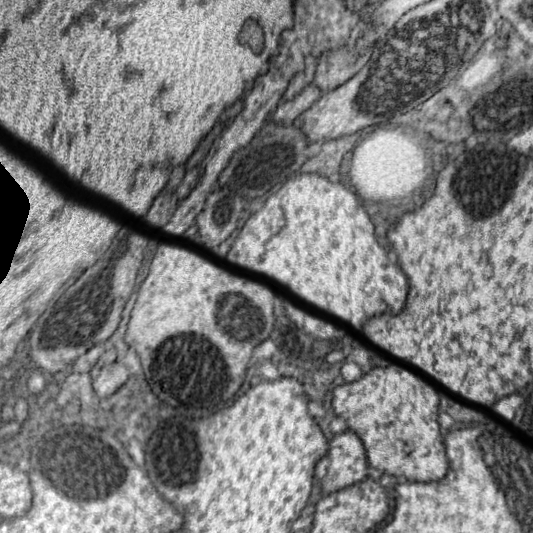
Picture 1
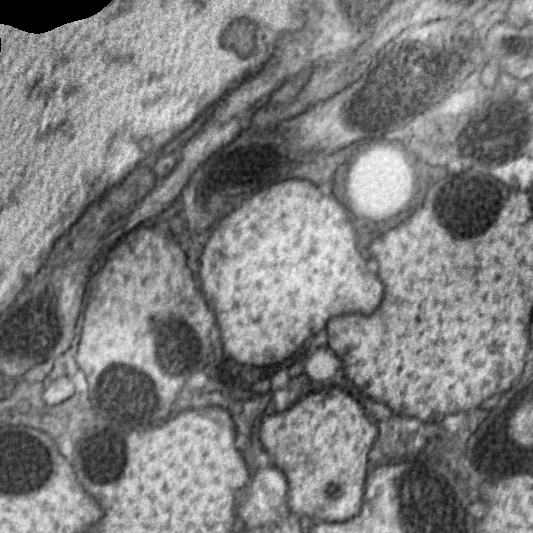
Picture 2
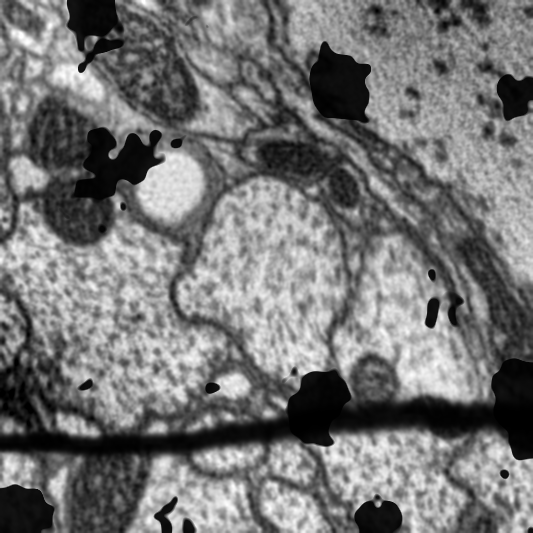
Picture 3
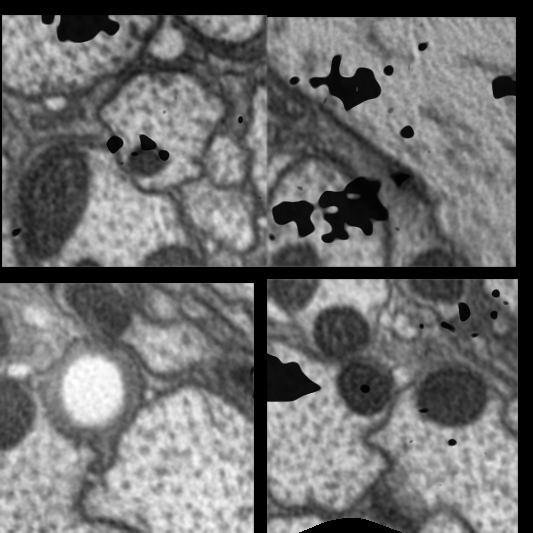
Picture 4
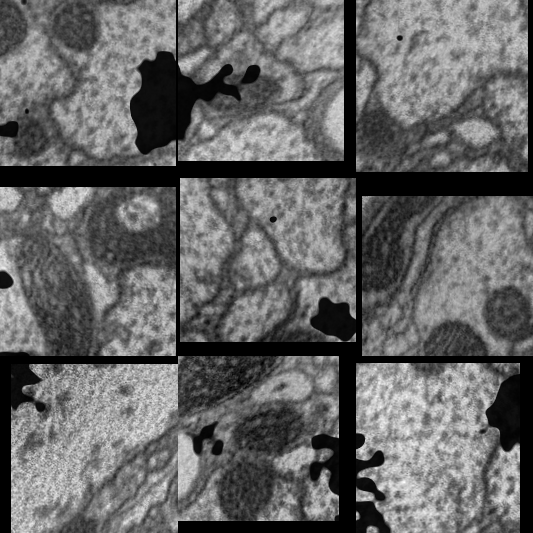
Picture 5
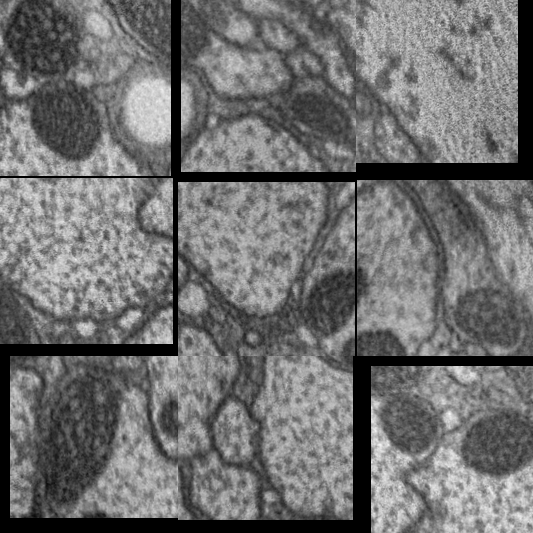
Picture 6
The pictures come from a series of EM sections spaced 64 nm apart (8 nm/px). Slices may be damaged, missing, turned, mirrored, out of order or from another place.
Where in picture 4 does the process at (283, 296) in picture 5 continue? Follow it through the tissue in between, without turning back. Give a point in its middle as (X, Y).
(231, 224)

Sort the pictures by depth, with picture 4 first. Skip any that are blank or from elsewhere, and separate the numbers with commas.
4, 6, 2, 1, 3, 5

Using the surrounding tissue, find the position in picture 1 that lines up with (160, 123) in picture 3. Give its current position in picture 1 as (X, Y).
(405, 112)

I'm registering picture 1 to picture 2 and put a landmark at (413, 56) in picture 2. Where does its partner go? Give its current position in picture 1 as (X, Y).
(417, 38)

